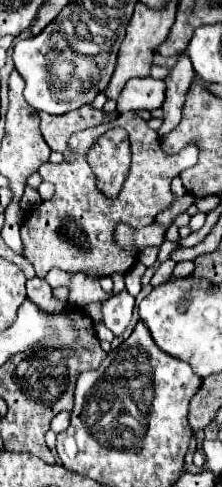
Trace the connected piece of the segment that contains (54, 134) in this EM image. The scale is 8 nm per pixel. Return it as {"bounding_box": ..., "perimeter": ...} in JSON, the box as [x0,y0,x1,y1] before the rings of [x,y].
{"bounding_box":[40,104,116,158],"perimeter":[[[88,104],[88,106],[82,106],[80,110],[72,110],[62,116],[52,116],[52,114],[40,112],[40,130],[42,130],[46,144],[52,150],[62,152],[66,158],[70,158],[72,154],[68,154],[68,138],[74,132],[110,122],[114,118],[116,118],[116,114],[104,114],[102,110],[94,110]]]}

